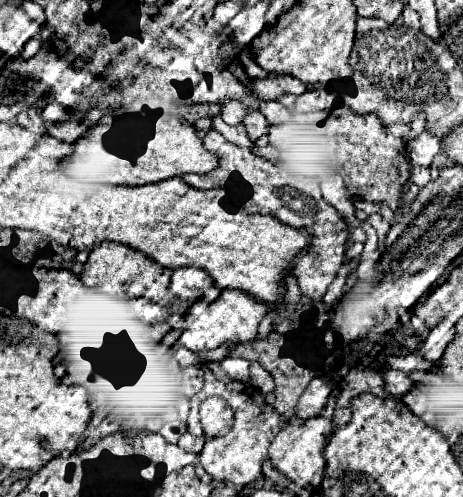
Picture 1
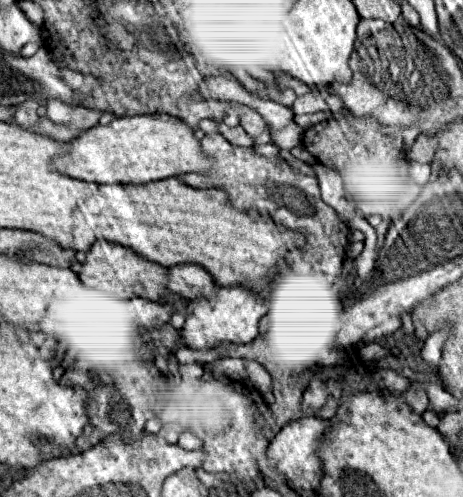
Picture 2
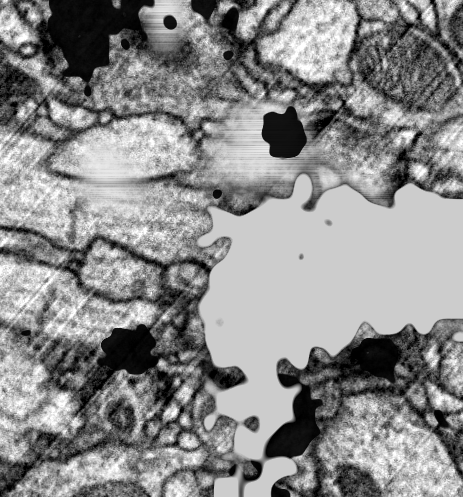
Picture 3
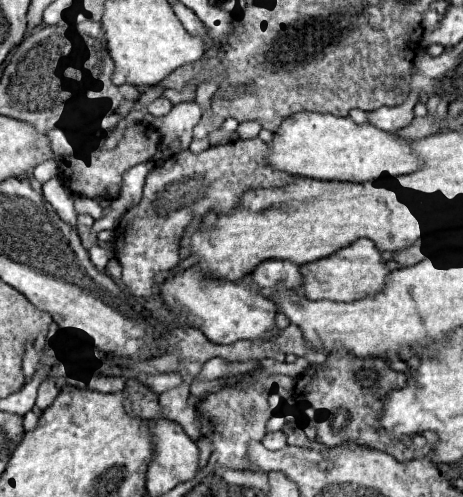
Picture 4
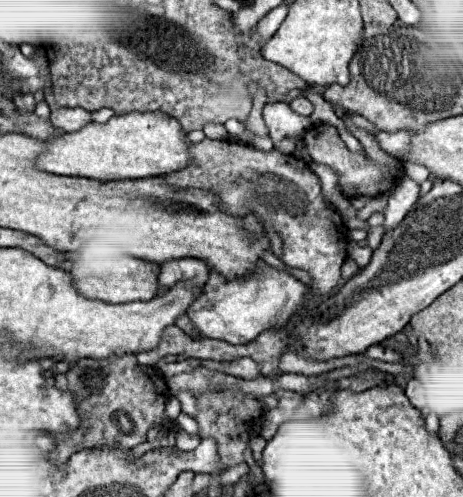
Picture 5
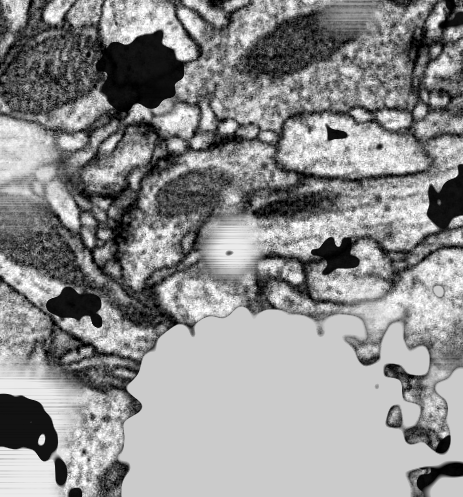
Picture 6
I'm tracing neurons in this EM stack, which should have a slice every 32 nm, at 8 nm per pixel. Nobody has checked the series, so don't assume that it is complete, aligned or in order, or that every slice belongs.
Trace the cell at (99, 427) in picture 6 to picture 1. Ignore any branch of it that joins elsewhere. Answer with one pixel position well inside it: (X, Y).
(387, 471)

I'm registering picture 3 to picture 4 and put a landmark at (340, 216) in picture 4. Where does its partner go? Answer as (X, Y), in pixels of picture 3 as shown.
(122, 216)

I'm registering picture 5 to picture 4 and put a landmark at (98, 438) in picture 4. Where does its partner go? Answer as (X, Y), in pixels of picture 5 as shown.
(364, 438)

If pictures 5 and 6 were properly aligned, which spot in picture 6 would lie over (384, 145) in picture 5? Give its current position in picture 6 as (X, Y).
(78, 145)

